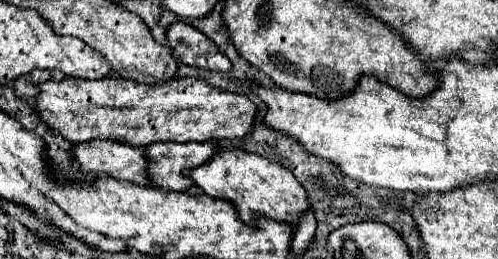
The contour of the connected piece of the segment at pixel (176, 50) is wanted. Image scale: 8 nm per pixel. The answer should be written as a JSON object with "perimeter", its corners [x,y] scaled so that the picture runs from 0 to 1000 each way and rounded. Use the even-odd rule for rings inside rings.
{"perimeter":[[[347,85],[335,108],[335,162],[347,193],[347,216],[367,247],[456,278],[464,270],[460,224],[436,193],[436,170],[424,147],[412,147],[404,116],[371,85]]]}

